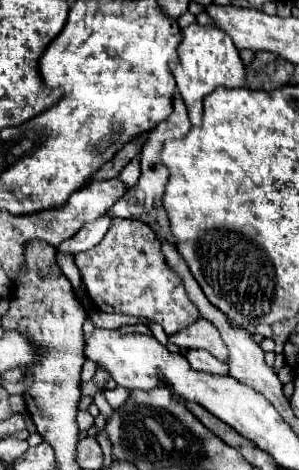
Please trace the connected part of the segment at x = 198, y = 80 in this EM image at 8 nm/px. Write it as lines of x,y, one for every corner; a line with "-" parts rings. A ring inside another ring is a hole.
197,22
181,28
181,44
177,48
179,64
173,66
173,76
177,82
177,90
189,110
189,118
193,126
199,126
203,118
203,98
211,94
215,88
241,88
243,86
243,62
239,58
239,50
235,48
231,36
223,34
223,30
215,26
199,26

